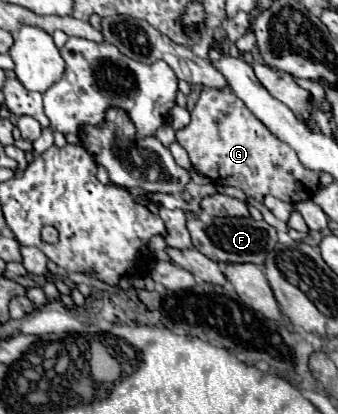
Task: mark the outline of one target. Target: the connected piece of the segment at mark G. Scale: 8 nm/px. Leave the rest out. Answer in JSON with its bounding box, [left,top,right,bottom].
[176,89,318,203]

